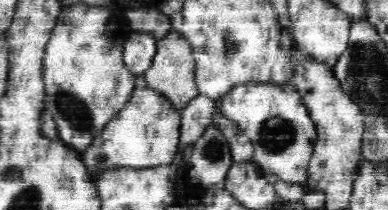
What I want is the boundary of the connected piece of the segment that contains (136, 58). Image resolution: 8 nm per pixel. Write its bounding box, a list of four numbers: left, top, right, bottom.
[124,32,158,76]

